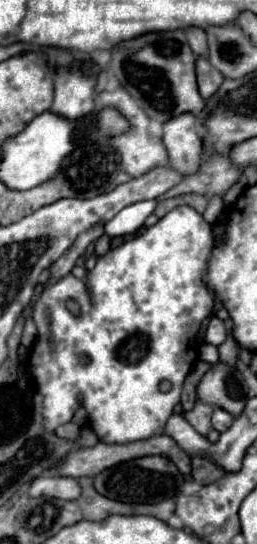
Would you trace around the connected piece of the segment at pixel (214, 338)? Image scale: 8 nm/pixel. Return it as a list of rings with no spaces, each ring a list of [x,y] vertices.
[[[213,316],[213,318],[209,320],[207,332],[205,332],[205,342],[213,344],[213,346],[219,346],[219,344],[223,344],[223,342],[225,342],[225,338],[227,338],[225,324],[223,324],[217,316]]]

